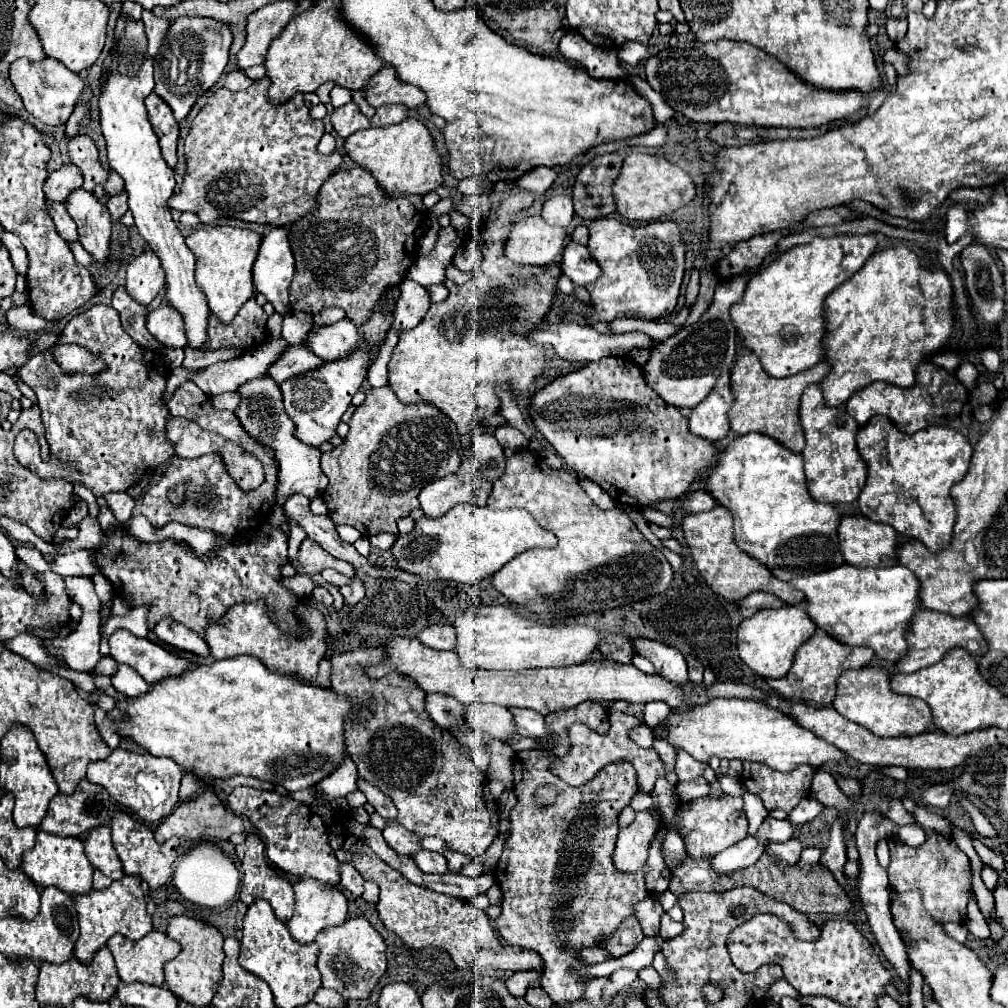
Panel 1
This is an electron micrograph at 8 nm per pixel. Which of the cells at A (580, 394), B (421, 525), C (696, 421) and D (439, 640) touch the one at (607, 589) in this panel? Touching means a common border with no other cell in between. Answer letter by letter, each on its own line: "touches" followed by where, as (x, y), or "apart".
A: touches (572, 472)
B: touches (536, 523)
C: apart
D: apart

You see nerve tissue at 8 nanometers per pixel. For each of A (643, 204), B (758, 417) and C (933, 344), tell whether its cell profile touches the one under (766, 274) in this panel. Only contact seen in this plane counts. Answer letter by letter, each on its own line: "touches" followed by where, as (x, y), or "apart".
A: apart
B: touches (778, 377)
C: touches (826, 298)

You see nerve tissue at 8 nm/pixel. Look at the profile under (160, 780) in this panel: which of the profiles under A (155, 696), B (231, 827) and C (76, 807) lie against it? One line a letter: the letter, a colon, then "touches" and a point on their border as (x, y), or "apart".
A: touches (155, 755)
B: touches (169, 813)
C: touches (102, 787)

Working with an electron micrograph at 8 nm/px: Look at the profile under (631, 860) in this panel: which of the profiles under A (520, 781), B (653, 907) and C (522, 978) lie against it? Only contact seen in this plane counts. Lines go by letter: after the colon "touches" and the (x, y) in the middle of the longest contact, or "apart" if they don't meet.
A: touches (615, 865)
B: apart
C: apart

